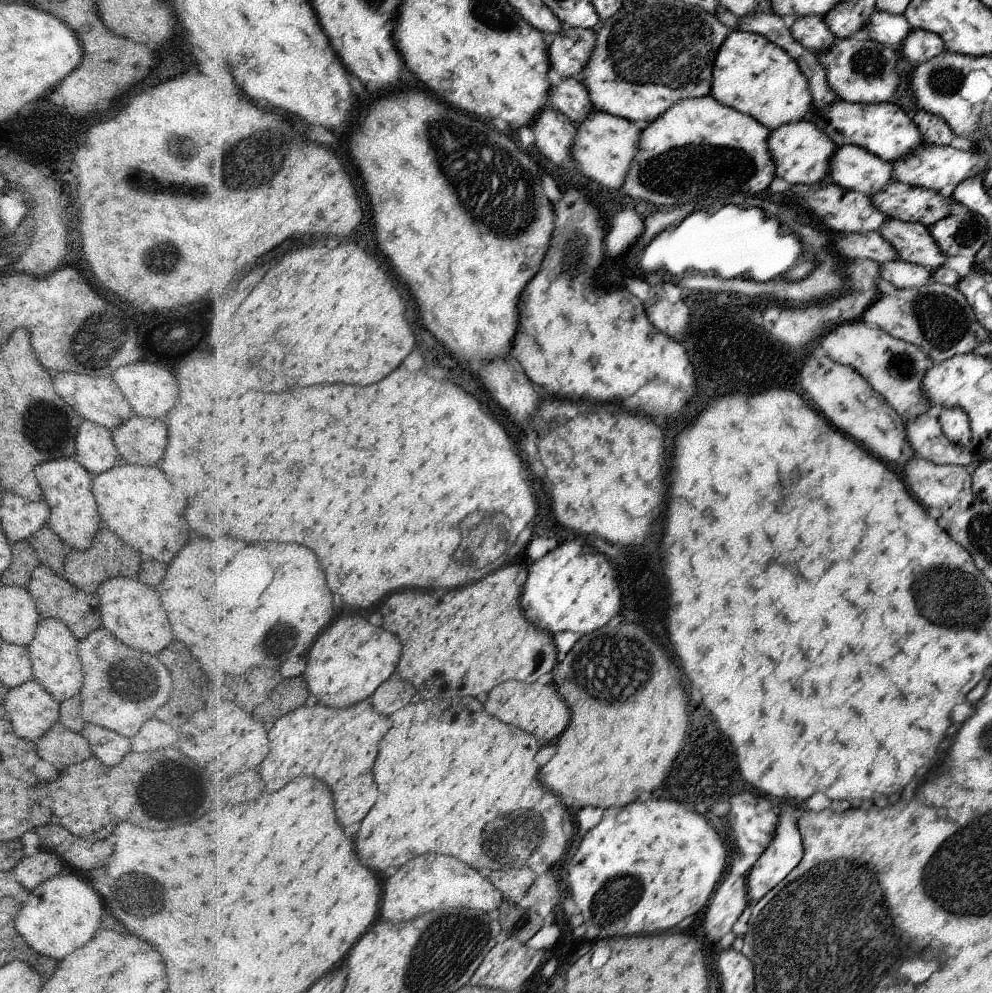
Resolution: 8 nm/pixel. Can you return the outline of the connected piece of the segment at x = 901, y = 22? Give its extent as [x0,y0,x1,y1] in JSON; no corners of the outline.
[863,10,912,48]

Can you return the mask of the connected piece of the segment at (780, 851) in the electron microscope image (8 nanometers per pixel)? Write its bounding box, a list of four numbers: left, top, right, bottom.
[746,804,803,904]

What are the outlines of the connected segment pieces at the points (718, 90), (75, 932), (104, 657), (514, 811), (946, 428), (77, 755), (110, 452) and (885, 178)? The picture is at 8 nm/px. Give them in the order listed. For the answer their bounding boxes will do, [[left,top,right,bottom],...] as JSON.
[[710,29,814,131],[15,870,106,960],[77,626,174,740],[358,697,574,871],[938,407,972,448],[36,722,93,769],[74,420,119,477],[831,145,895,198]]

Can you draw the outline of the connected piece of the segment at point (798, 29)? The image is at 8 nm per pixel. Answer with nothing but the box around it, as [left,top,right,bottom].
[790,15,836,52]

